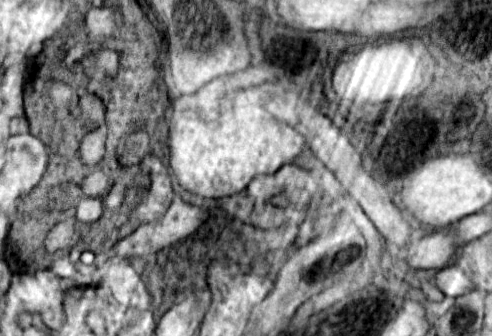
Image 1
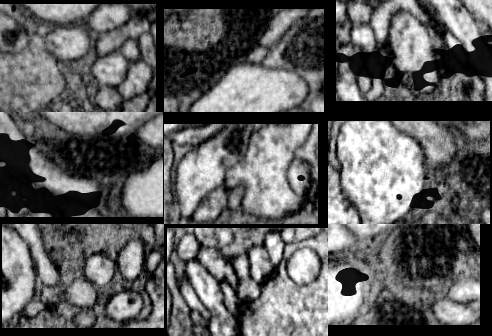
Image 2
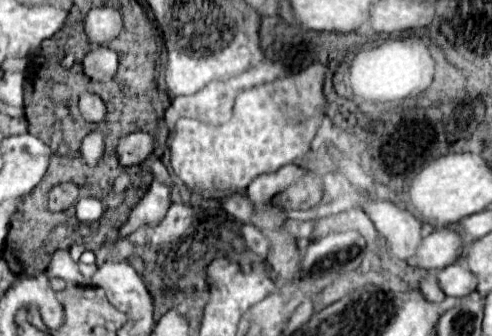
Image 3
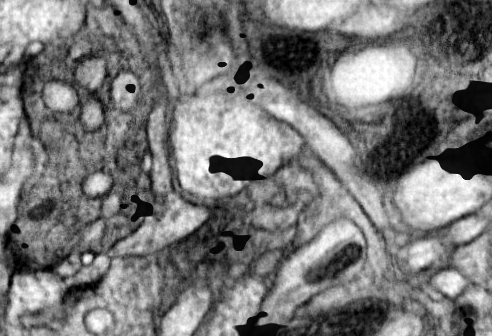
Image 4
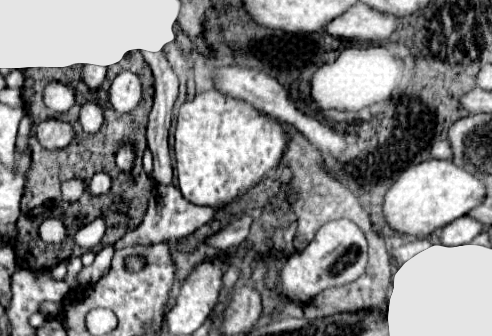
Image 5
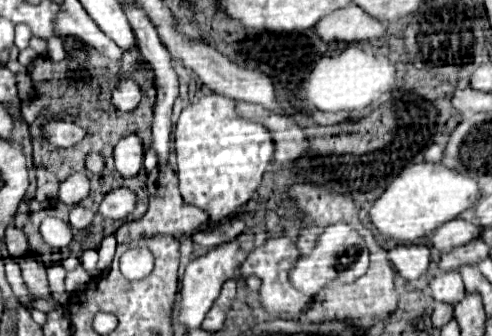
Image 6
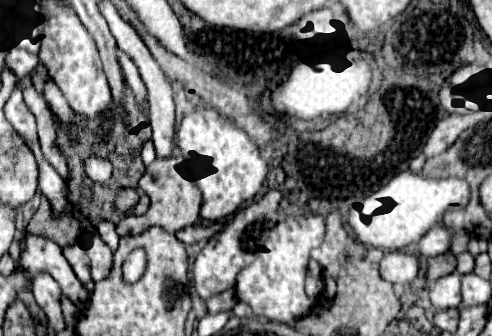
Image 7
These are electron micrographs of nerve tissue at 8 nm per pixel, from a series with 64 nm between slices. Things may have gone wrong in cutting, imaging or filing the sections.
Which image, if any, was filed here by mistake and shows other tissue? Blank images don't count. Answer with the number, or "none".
none

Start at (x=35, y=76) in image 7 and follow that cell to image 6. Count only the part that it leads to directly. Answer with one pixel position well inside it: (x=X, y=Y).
(x=30, y=111)

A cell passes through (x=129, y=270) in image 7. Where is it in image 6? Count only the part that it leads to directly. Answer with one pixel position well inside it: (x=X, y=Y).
(x=137, y=263)

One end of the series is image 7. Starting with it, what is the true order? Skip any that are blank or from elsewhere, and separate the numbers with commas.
7, 2, 6, 5, 4, 1, 3

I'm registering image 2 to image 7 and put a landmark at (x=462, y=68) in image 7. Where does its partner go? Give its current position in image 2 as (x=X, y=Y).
(x=450, y=280)

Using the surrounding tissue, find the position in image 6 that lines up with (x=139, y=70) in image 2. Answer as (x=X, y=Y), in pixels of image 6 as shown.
(x=476, y=291)

